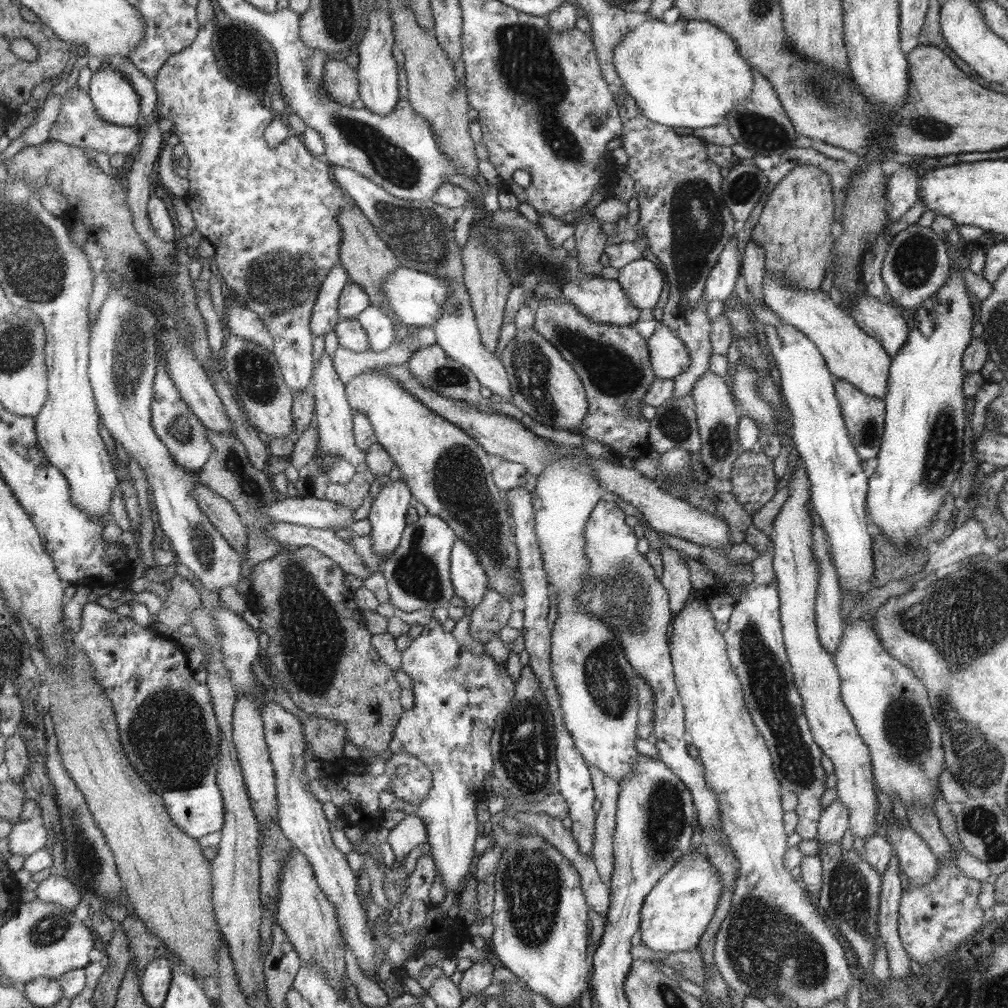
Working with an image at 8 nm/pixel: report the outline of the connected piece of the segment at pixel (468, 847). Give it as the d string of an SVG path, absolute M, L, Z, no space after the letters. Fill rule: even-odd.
M435 618L423 626L423 631L404 651L401 652L401 669L414 680L413 707L402 714L398 726L394 730L394 738L390 742L393 754L408 753L418 757L430 769L432 787L423 802L412 805L397 799L392 810L404 811L416 815L426 826L428 846L431 858L435 863L438 876L444 883L445 890L455 890L457 894L462 888L462 880L470 872L470 864L474 858L474 840L476 840L476 802L486 796L486 788L482 786L484 776L494 770L492 760L491 738L495 732L496 721L515 696L515 682L510 679L506 667L500 673L500 667L492 657L484 651L476 657L464 649L450 631L442 629L442 623Z

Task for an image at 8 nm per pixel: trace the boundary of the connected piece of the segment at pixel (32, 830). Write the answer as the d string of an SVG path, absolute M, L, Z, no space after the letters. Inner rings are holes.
M41 820L16 823L14 832L8 837L10 850L14 855L30 857L46 846L46 827Z

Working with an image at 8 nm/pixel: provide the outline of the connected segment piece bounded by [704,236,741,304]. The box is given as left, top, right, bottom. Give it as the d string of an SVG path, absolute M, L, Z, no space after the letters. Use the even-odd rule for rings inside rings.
M733 236L723 253L719 254L719 260L705 282L706 303L725 301L735 293L736 281L741 272L740 254L736 247L736 236Z

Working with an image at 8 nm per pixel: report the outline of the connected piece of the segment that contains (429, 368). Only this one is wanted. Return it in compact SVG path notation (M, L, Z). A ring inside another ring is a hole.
M436 344L415 352L407 366L423 386L437 390L440 394L468 403L484 400L480 395L482 385L472 375L472 371L447 356Z

